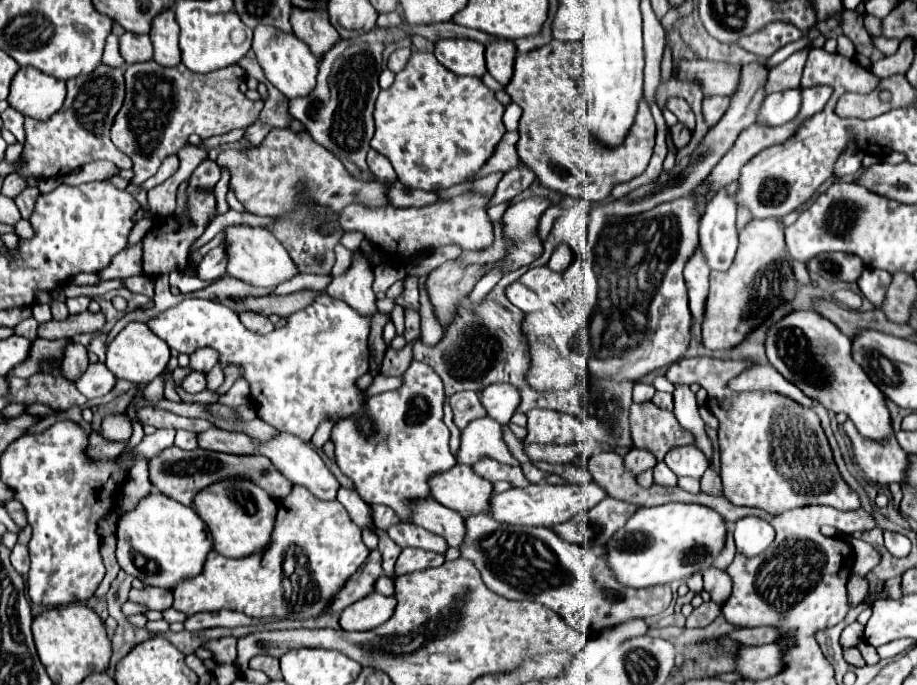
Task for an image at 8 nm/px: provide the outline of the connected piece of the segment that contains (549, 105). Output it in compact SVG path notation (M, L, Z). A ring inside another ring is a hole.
M550 41L548 45L528 51L528 53L518 53L516 55L516 65L514 65L514 75L510 83L506 85L506 93L512 97L516 105L522 107L522 117L520 117L520 139L516 143L516 151L522 159L524 165L528 165L538 181L554 191L560 191L564 195L578 195L590 203L602 201L608 197L610 189L616 183L630 181L648 167L648 161L652 157L652 147L654 147L654 119L648 109L646 97L640 99L640 107L636 113L636 119L624 137L620 145L604 145L600 143L590 131L584 127L584 97L580 95L580 75L582 75L582 43L580 41Z

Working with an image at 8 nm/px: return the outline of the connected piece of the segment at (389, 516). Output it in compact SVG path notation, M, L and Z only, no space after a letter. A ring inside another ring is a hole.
M376 505L374 509L374 523L378 529L388 529L390 525L396 523L396 513L392 511L392 507L384 507L384 505Z

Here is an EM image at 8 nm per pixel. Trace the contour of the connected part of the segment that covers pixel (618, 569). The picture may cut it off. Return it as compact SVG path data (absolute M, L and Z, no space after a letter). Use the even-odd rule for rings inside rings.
M666 503L658 507L640 507L622 527L622 531L616 531L612 539L606 543L606 563L608 569L612 571L612 577L618 583L624 583L626 587L650 587L650 585L660 585L660 583L672 583L690 577L692 573L706 569L714 563L718 553L724 547L724 537L726 537L726 525L722 517L696 503Z

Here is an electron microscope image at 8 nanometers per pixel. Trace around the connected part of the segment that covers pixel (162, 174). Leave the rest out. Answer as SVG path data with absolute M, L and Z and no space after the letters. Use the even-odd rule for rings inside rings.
M170 155L170 157L166 157L164 161L162 161L162 165L160 165L160 169L158 169L158 173L156 175L152 175L150 179L146 179L144 183L142 183L142 189L146 189L146 191L150 191L152 187L156 187L156 185L160 185L160 183L164 183L174 171L178 169L178 157L176 155Z

